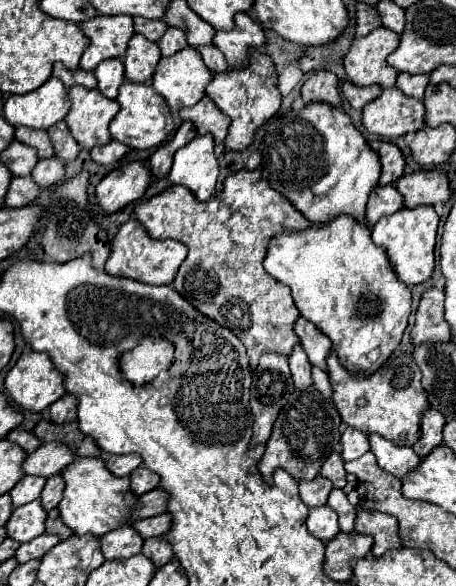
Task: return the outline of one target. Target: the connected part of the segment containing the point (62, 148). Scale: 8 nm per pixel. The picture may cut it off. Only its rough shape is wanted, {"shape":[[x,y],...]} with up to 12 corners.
{"shape":[[65,121],[47,129],[55,155],[73,161],[79,145]]}

